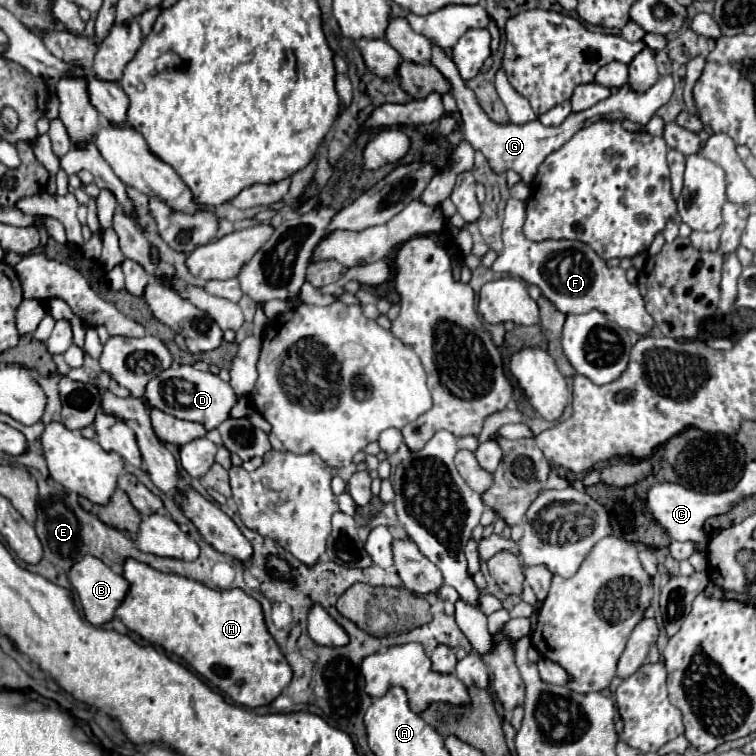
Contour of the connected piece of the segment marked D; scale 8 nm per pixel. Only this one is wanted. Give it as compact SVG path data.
M172 365L170 369L162 371L148 383L144 397L150 407L158 407L164 413L184 421L200 423L206 431L212 431L222 421L226 421L230 417L230 409L238 401L234 389L228 383L224 383L218 375L198 371L192 365Z

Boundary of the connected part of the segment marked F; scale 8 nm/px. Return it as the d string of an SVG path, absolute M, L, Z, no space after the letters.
M508 199L504 209L504 249L494 261L496 273L508 273L526 283L534 283L542 289L542 295L550 299L562 313L588 313L592 309L608 315L610 321L638 335L648 335L654 327L652 315L644 307L644 299L634 283L628 283L622 267L608 267L606 261L582 241L528 241L522 233L526 221L526 203Z

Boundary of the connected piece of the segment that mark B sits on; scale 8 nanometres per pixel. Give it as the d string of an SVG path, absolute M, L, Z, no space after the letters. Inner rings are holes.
M86 555L82 557L68 573L70 583L76 587L82 607L84 607L84 615L92 625L104 625L108 621L114 619L114 611L120 607L120 603L124 601L130 585L122 575L116 575L110 567L106 567L98 557Z

